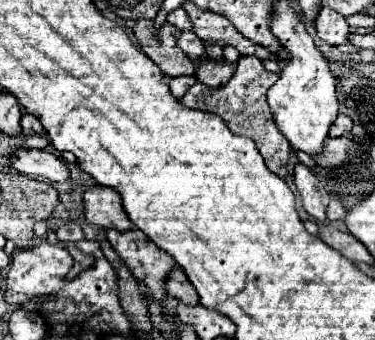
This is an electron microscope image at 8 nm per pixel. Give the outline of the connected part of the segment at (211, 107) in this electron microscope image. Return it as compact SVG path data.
M242 56L238 60L238 72L234 74L234 80L230 80L230 84L226 84L226 88L214 90L214 88L206 88L204 84L196 82L180 102L188 108L194 108L194 110L214 112L216 116L220 116L226 122L226 126L234 134L252 138L256 142L260 154L264 156L268 170L274 172L276 176L284 178L286 176L286 162L290 158L290 144L282 136L282 132L276 128L274 116L272 116L268 102L266 102L266 92L276 80L278 80L278 74L268 72L256 56Z

